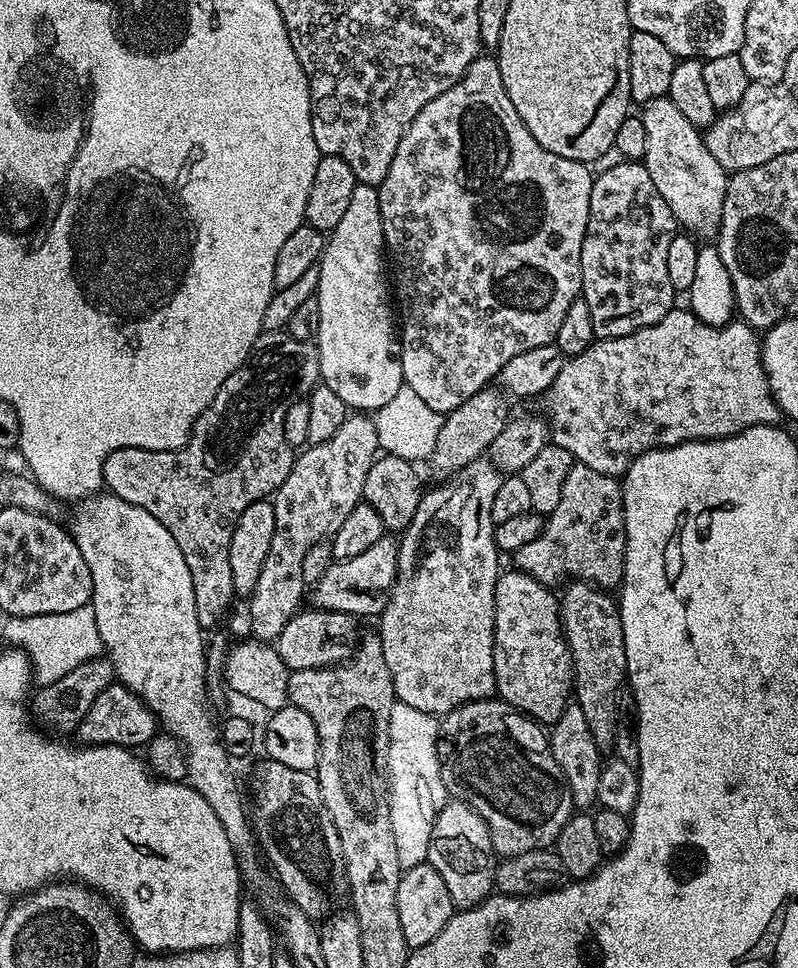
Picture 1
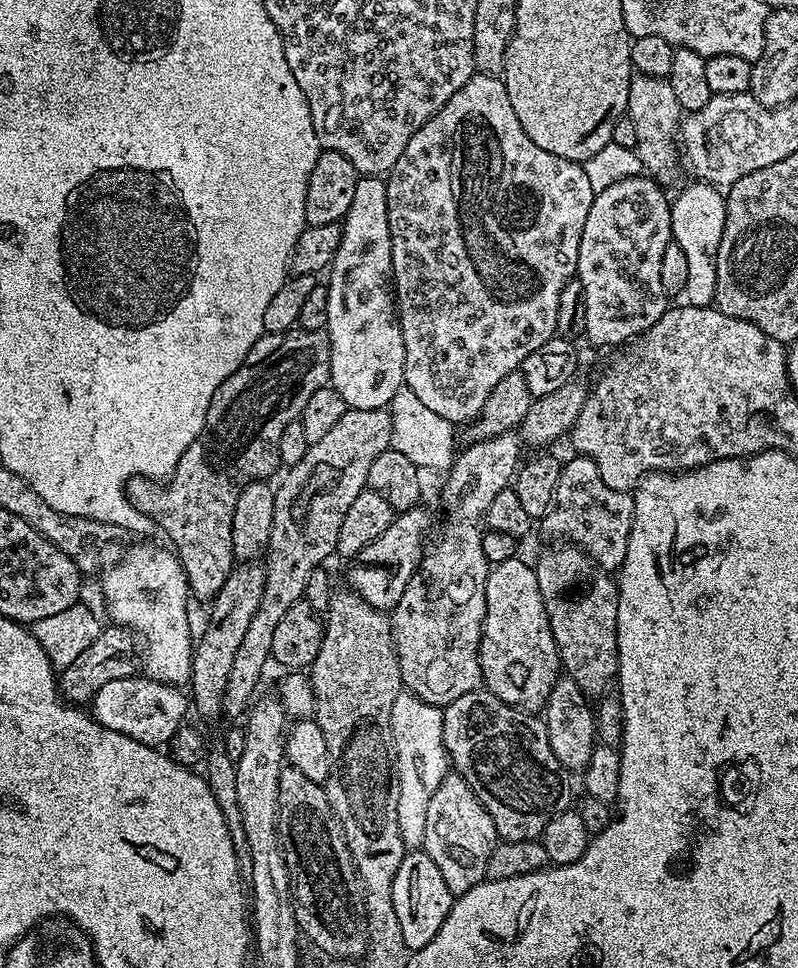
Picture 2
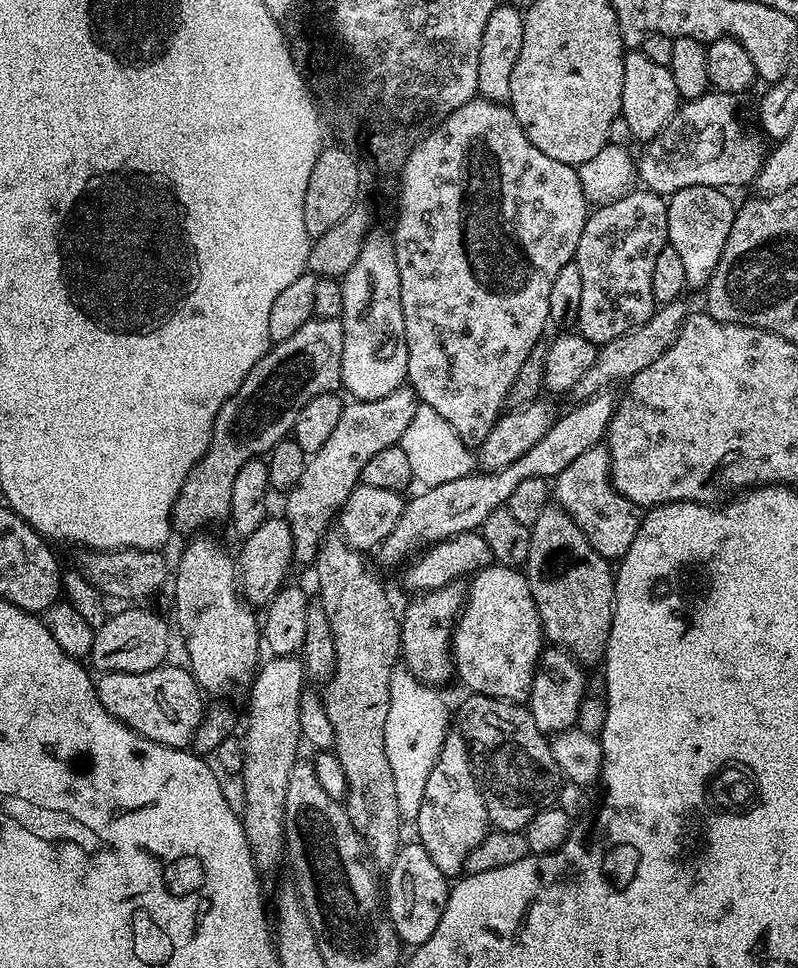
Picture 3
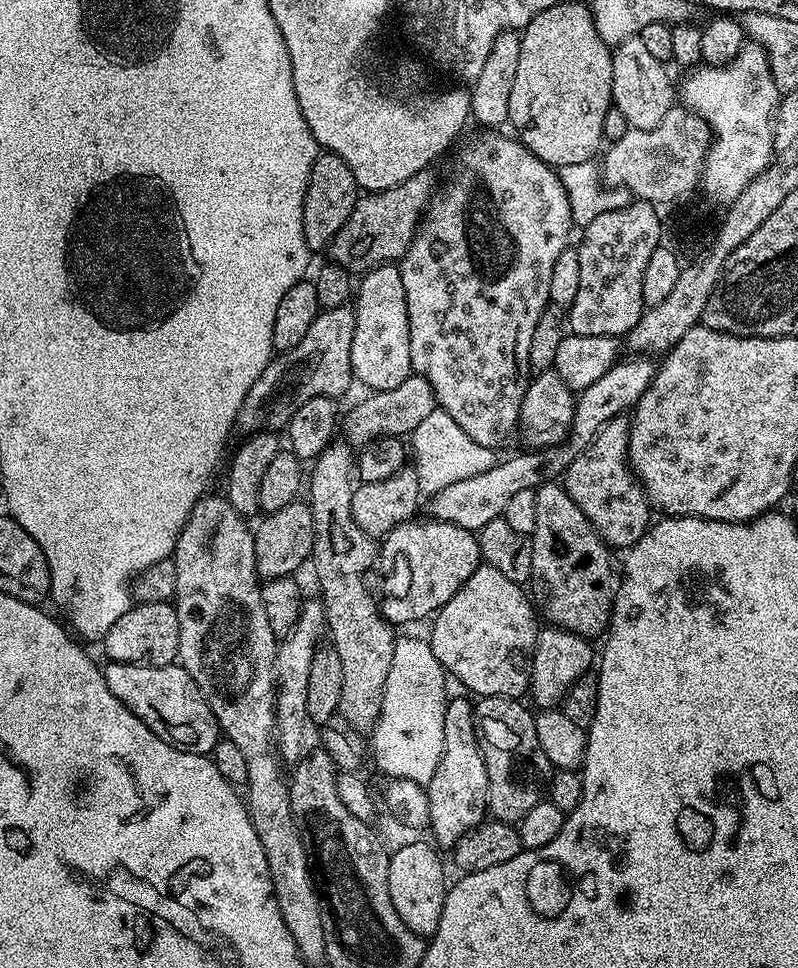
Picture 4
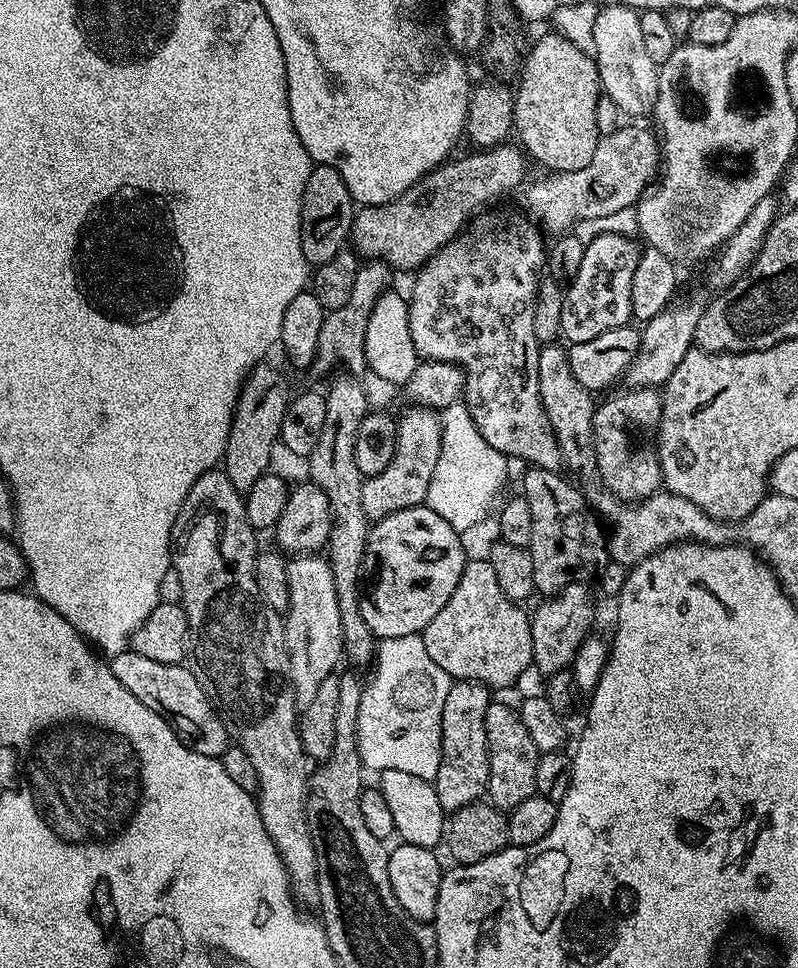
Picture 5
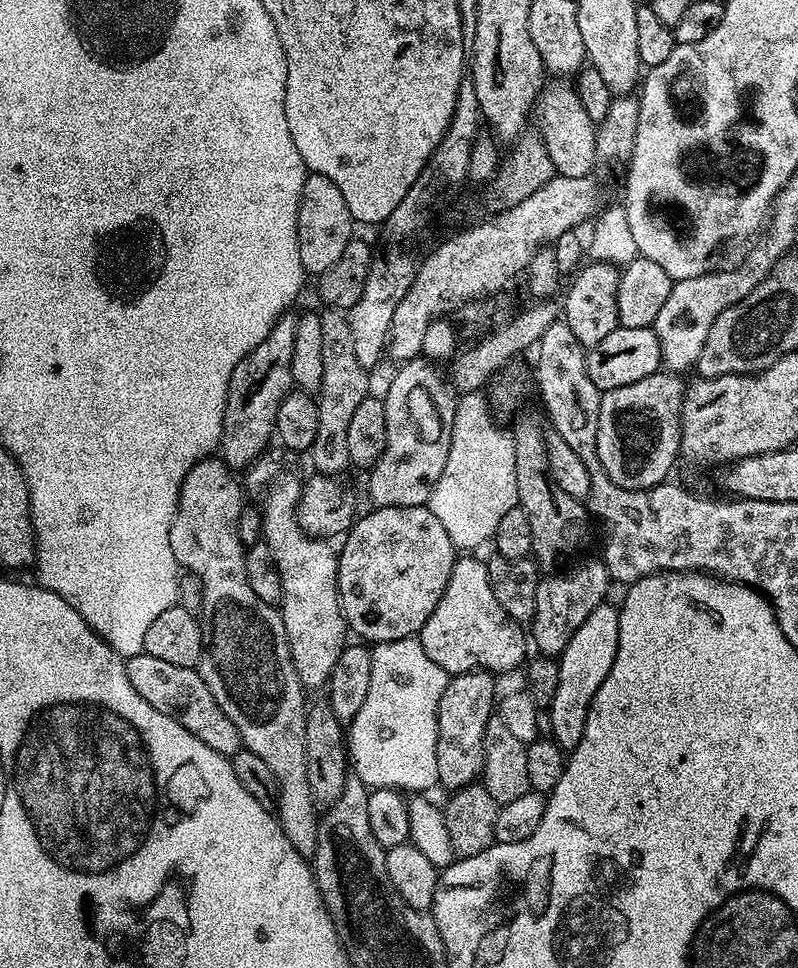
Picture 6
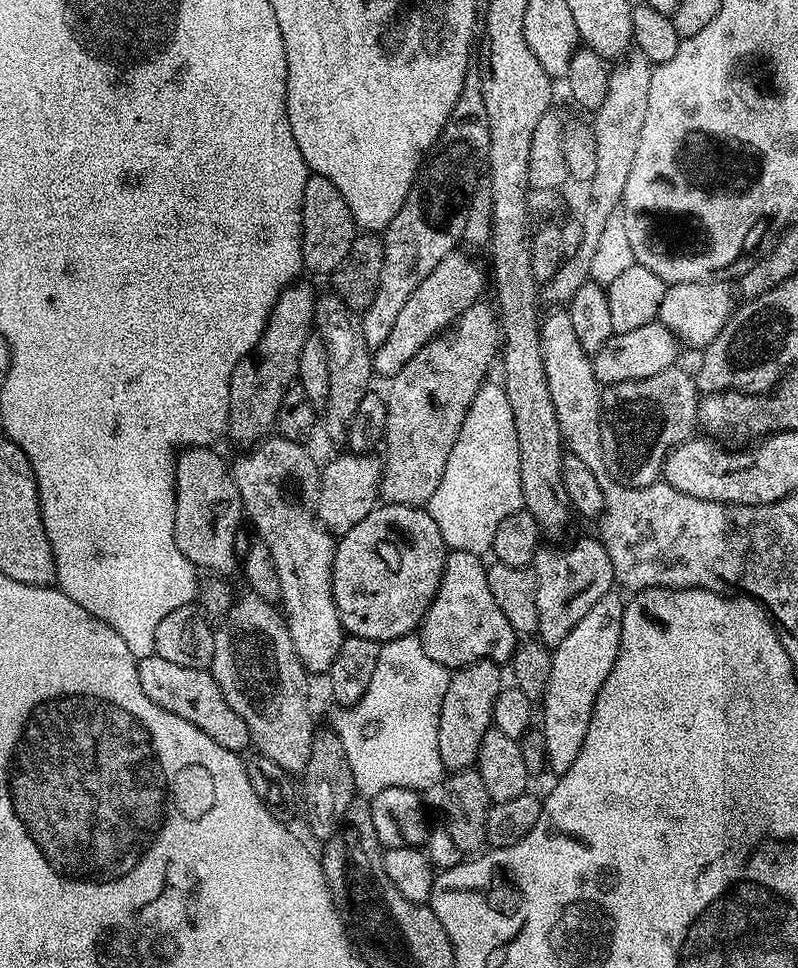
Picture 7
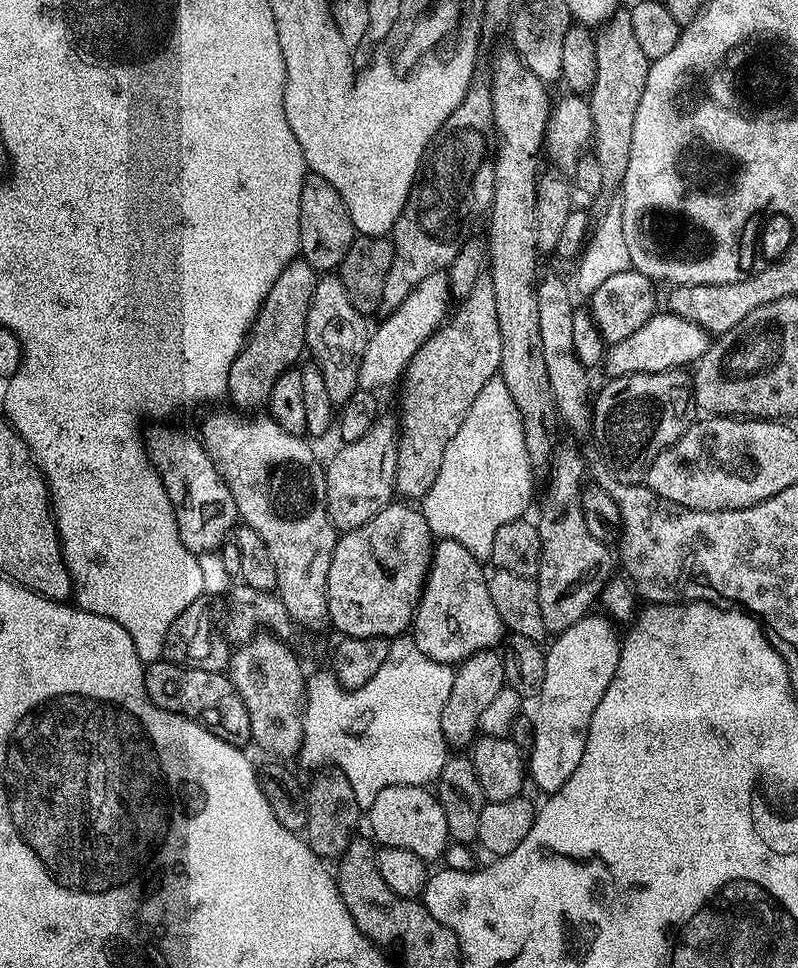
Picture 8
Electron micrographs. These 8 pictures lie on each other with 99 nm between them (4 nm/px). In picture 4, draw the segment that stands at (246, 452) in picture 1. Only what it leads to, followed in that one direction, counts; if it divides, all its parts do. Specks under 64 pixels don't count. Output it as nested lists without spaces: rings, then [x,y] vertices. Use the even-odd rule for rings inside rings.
[[[348,306],[323,309],[314,322],[310,322],[310,330],[306,330],[306,338],[302,338],[298,346],[273,355],[258,382],[250,386],[236,414],[238,428],[240,426],[244,434],[283,429],[302,402],[310,402],[310,398],[319,396],[340,398],[354,384],[350,346],[354,342],[355,317],[355,311]]]

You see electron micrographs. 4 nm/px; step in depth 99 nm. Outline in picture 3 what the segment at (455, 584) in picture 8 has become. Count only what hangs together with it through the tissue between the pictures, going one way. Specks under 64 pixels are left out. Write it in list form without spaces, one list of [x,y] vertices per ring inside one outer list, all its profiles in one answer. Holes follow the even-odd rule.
[[[491,563],[482,571],[475,573],[471,577],[472,585],[469,583],[466,588],[466,603],[460,610],[459,617],[456,621],[455,629],[452,633],[452,663],[454,665],[455,675],[460,676],[462,683],[468,687],[467,691],[472,694],[482,696],[498,696],[502,700],[514,700],[517,702],[527,701],[528,691],[532,688],[532,679],[536,673],[540,663],[540,654],[546,644],[544,627],[540,624],[540,615],[538,614],[538,606],[534,602],[534,598],[530,594],[530,586],[528,585],[528,577],[520,568],[507,568],[505,564]]]

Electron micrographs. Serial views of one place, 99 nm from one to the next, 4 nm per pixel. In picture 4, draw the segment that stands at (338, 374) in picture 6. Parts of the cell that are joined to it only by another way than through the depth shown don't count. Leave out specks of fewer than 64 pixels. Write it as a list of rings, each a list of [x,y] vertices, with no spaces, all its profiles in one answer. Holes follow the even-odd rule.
[[[333,442],[321,456],[316,457],[306,484],[306,492],[312,495],[310,507],[316,527],[310,568],[316,571],[316,576],[320,579],[319,595],[324,606],[326,632],[329,637],[332,635],[331,647],[336,648],[338,658],[342,658],[339,719],[342,718],[350,727],[367,733],[380,717],[382,694],[386,690],[386,674],[390,674],[390,662],[394,658],[398,636],[397,633],[392,633],[395,632],[393,625],[380,613],[377,597],[372,597],[372,592],[364,581],[364,575],[371,570],[372,563],[376,560],[378,544],[373,537],[358,530],[354,522],[350,510],[353,487],[353,449],[347,443]]]

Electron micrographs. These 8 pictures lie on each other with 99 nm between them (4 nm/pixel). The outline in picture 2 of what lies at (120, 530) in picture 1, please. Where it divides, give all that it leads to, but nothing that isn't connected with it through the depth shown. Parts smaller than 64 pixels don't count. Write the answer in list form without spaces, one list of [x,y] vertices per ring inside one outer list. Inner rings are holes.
[[[133,543],[119,565],[103,573],[100,588],[108,599],[108,616],[112,619],[109,621],[131,628],[143,647],[148,647],[144,660],[142,656],[143,675],[161,684],[184,686],[192,678],[194,647],[194,632],[192,636],[192,624],[188,621],[188,579],[175,551],[164,548]]]

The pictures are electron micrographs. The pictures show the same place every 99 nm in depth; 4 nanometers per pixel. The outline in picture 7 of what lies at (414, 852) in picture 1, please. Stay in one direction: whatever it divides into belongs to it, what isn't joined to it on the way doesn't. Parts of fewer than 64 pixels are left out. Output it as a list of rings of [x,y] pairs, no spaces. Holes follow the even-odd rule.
[[[415,635],[381,643],[378,667],[366,694],[357,704],[341,707],[331,724],[342,740],[361,797],[377,796],[387,788],[425,790],[441,783],[446,769],[438,754],[438,718],[449,675],[449,669],[426,654]]]

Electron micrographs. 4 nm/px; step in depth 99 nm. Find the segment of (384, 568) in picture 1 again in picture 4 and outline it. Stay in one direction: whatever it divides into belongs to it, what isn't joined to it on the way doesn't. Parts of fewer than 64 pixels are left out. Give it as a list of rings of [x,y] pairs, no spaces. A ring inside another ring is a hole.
[[[628,358],[618,362],[598,382],[586,386],[576,396],[576,409],[572,419],[572,428],[568,432],[566,442],[553,444],[550,448],[523,450],[513,460],[504,460],[493,463],[490,470],[476,474],[474,478],[464,478],[454,486],[446,486],[446,490],[431,497],[431,519],[445,520],[448,524],[457,524],[463,528],[479,530],[486,526],[486,522],[503,517],[506,506],[513,494],[521,490],[539,488],[541,484],[550,484],[559,481],[564,471],[570,466],[572,459],[584,451],[604,427],[616,416],[624,416],[638,401],[650,386],[657,370],[655,363],[651,364],[648,358]]]

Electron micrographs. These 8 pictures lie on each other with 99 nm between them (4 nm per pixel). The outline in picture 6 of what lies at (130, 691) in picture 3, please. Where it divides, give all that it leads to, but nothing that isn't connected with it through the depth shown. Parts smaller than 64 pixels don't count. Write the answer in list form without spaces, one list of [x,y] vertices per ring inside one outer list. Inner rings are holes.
[[[143,651],[139,656],[129,656],[126,660],[126,674],[130,678],[130,686],[154,706],[154,710],[162,710],[162,714],[170,714],[186,730],[190,730],[210,750],[218,750],[218,754],[231,758],[238,754],[242,745],[240,735],[222,714],[222,706],[214,702],[214,694],[210,694],[210,686],[202,682],[199,671],[196,668],[187,668],[186,666],[174,666],[174,662],[166,662],[162,658],[154,658],[149,652]]]

